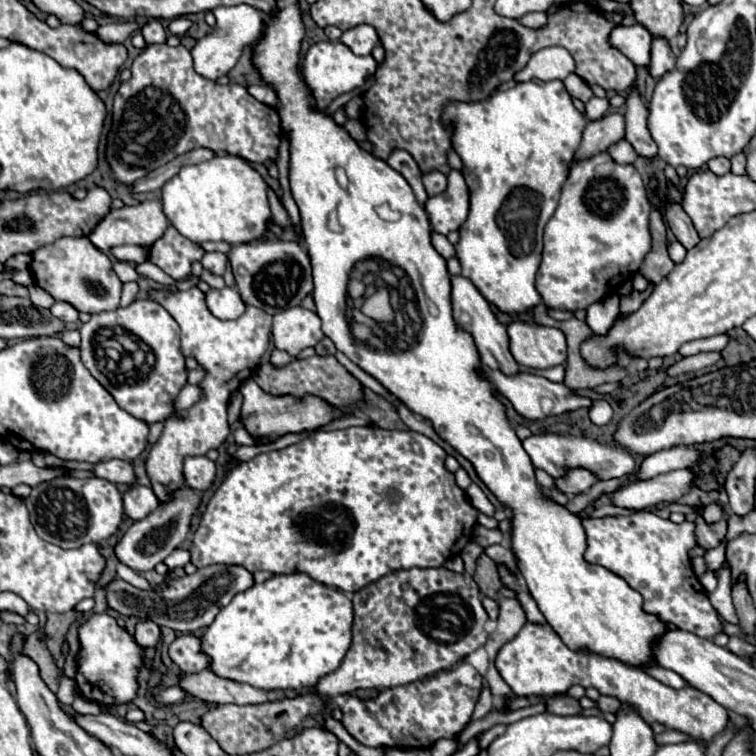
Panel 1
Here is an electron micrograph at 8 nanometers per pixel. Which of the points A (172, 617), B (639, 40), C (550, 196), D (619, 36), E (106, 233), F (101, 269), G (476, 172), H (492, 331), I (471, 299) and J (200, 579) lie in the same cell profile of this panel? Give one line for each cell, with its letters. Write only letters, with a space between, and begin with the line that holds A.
A J
B D
C G
E
F
H I

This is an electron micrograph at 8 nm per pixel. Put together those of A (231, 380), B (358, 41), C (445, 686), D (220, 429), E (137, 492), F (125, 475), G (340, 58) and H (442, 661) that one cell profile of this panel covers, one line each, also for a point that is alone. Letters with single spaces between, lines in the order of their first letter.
A D
B
C
E
F
G
H

